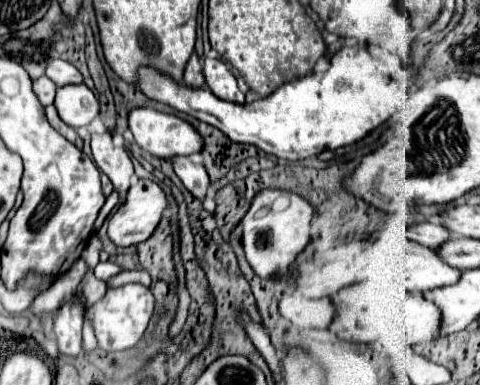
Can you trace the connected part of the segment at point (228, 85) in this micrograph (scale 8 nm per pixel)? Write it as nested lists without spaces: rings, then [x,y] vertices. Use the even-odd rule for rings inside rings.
[[[206,59],[204,61],[204,79],[210,91],[226,101],[244,103],[244,93],[236,85],[236,77],[228,71],[226,63],[220,59]]]

